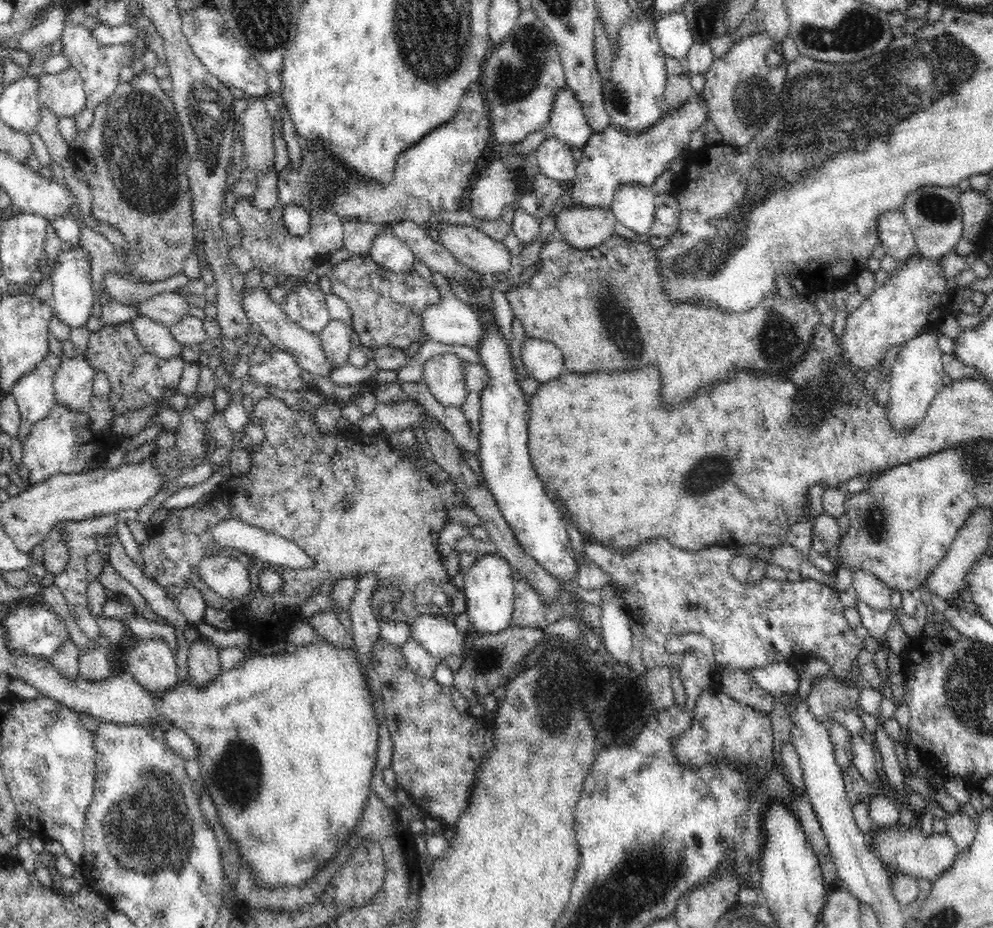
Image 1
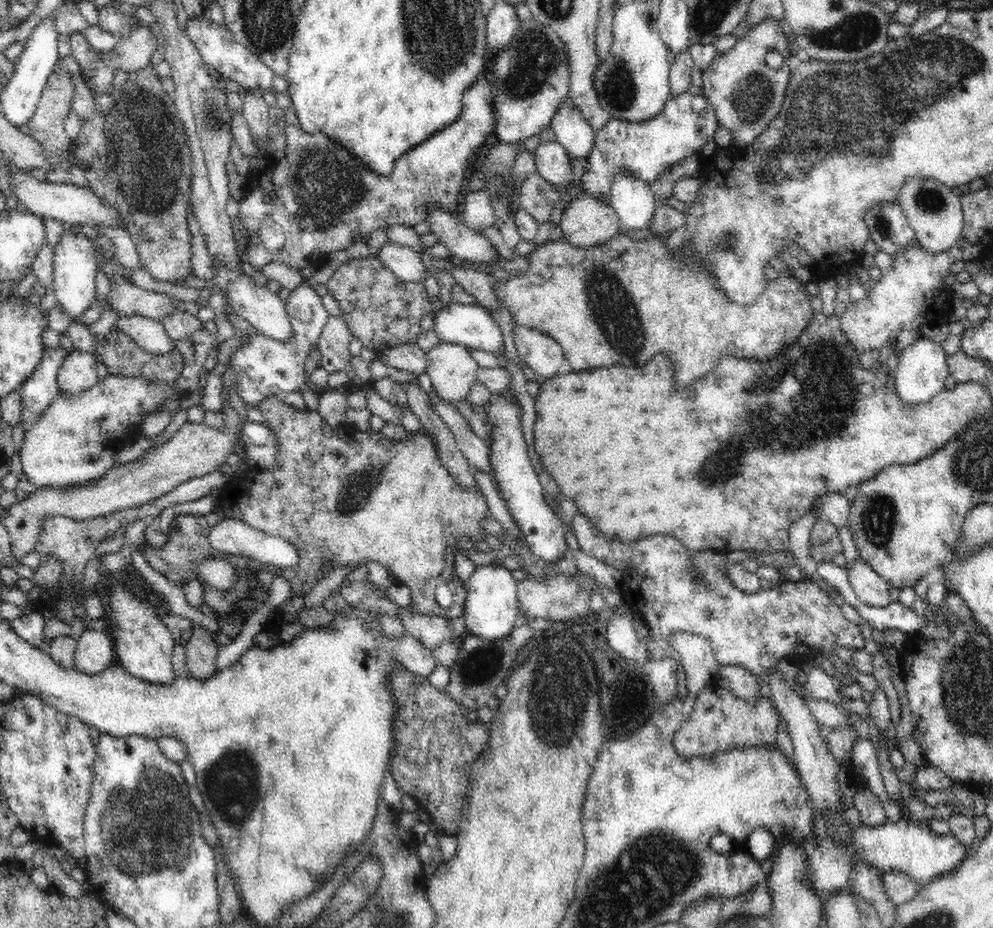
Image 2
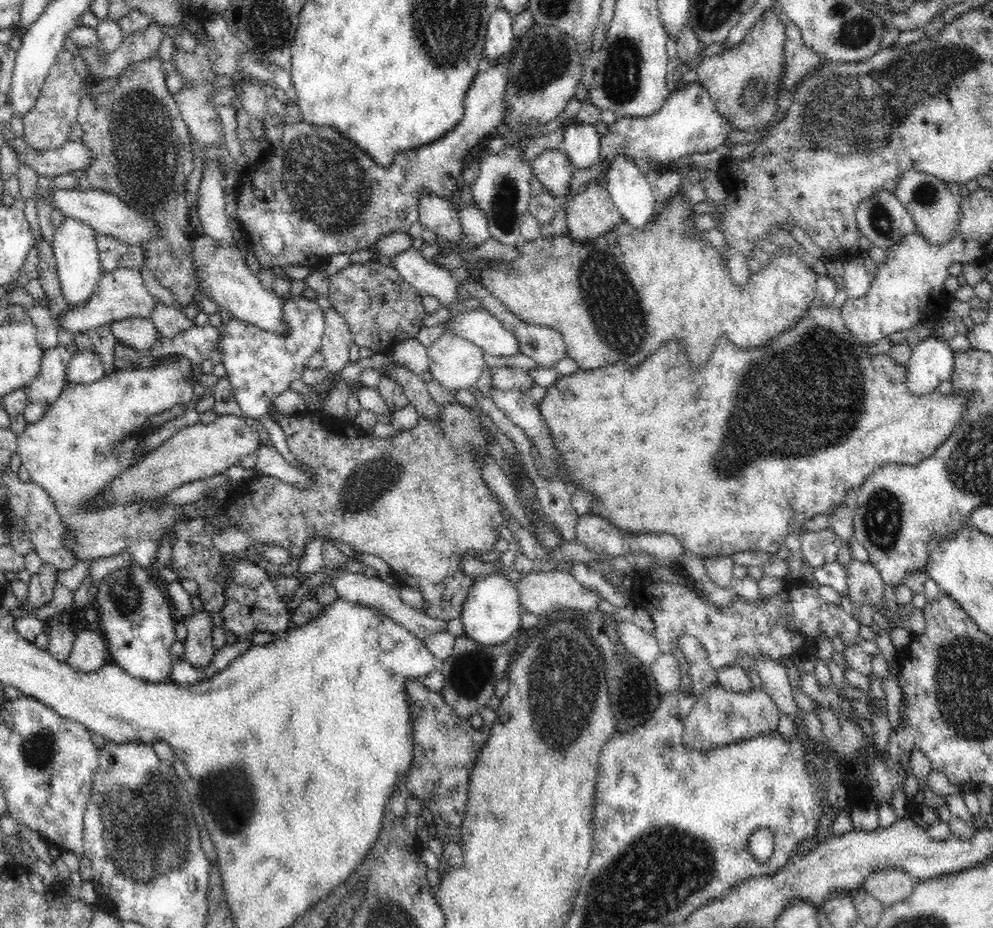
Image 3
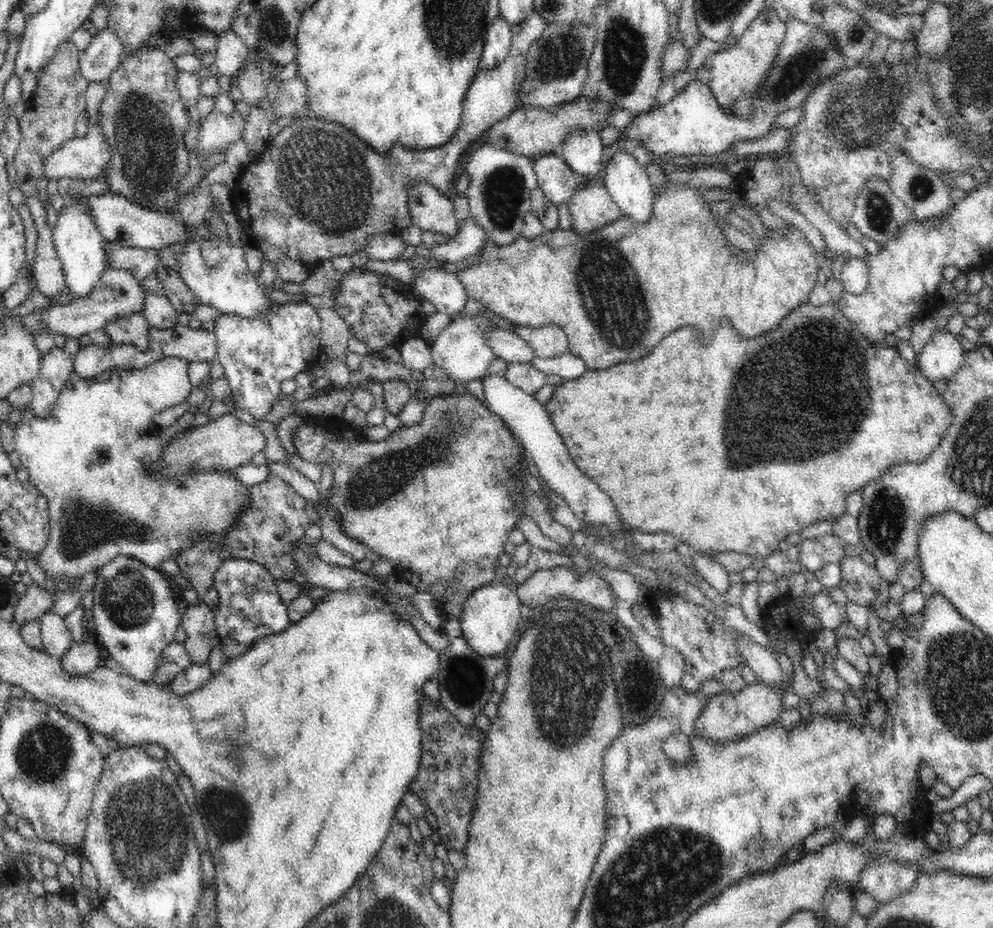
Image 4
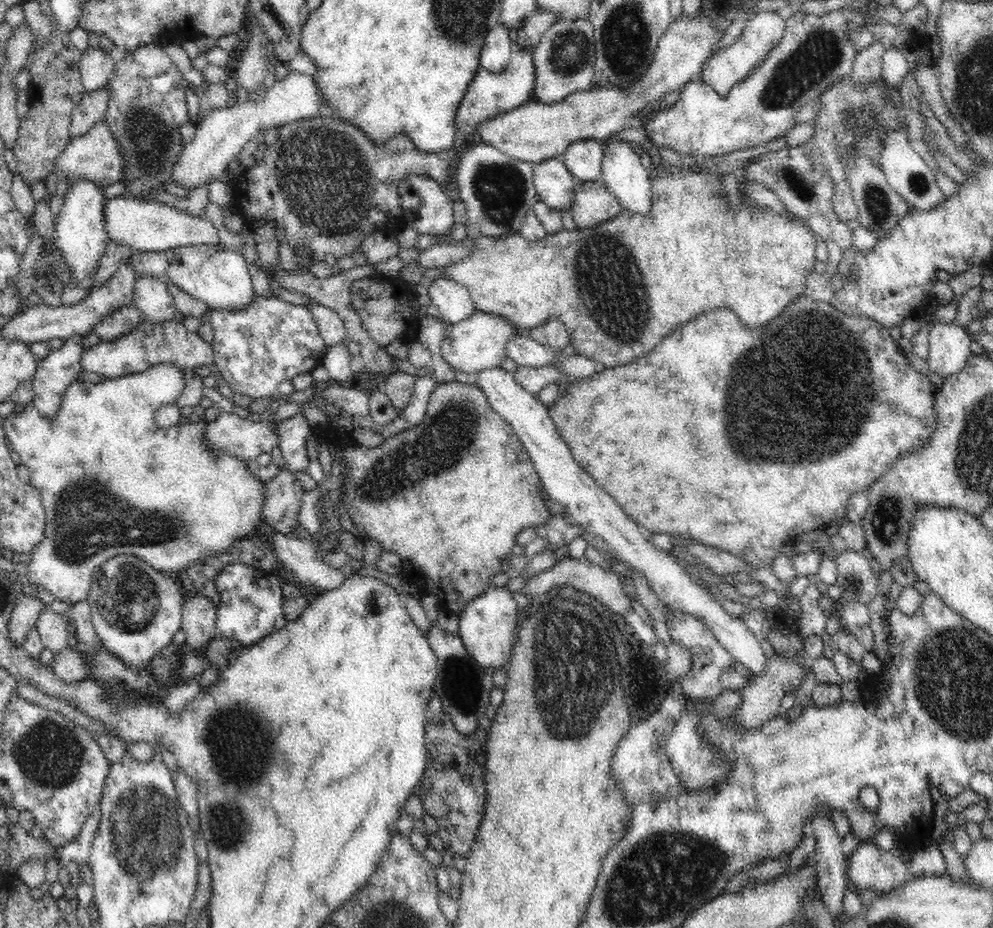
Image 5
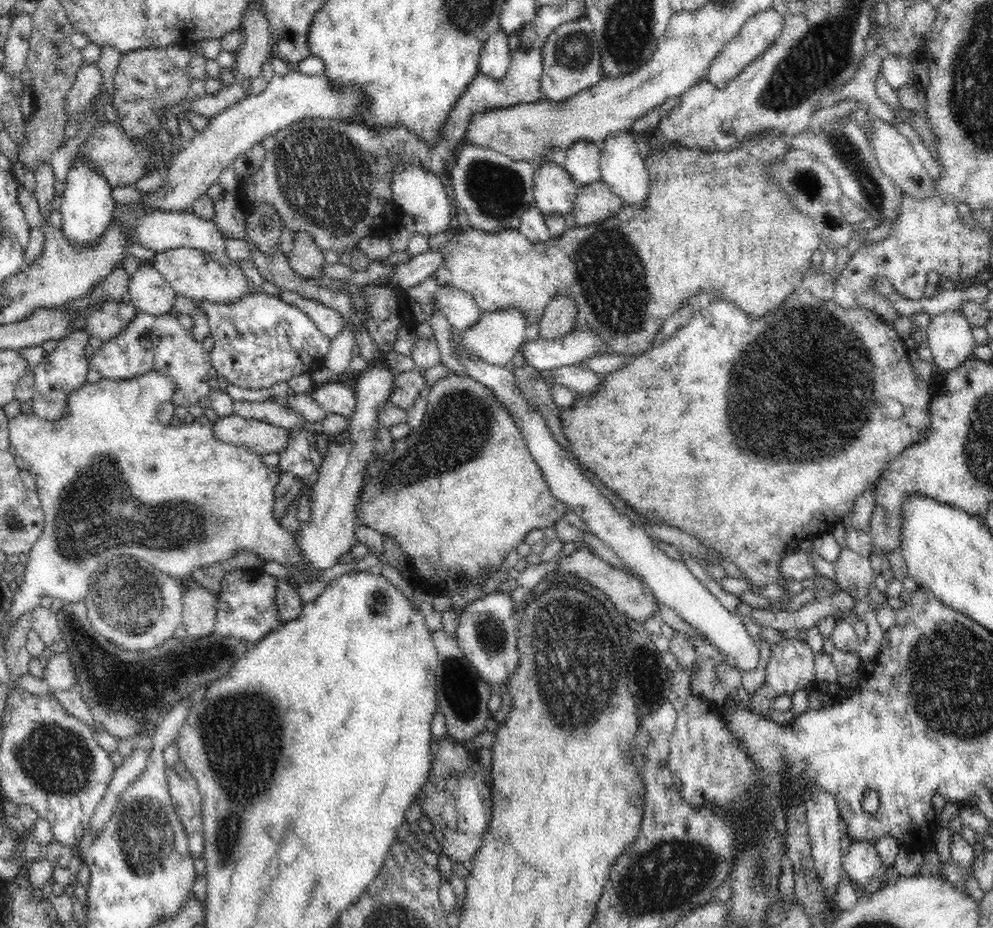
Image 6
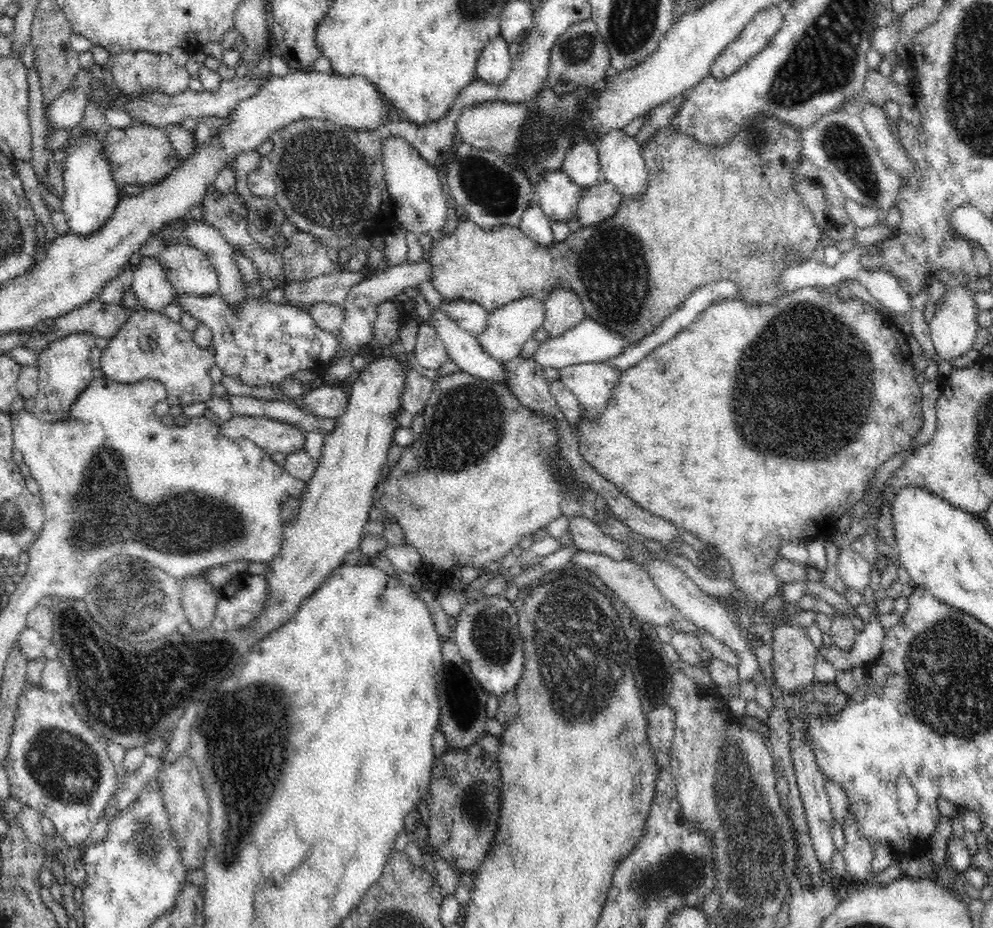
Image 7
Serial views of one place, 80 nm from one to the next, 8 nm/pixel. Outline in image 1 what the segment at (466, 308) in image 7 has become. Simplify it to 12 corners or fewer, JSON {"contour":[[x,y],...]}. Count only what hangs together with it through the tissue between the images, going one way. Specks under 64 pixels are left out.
{"contour":[[392,232],[376,235],[368,255],[382,268],[411,271],[410,247]]}

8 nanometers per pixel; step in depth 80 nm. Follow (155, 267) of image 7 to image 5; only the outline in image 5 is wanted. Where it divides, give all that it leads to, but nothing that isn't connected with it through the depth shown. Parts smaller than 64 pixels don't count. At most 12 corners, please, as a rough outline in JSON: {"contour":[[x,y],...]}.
{"contour":[[138,274],[133,304],[152,322],[177,309],[164,279]]}

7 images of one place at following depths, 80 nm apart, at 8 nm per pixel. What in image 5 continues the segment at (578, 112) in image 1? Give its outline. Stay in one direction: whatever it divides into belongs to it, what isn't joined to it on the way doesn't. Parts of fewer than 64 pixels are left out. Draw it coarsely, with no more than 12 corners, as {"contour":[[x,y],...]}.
{"contour":[[579,140],[565,150],[577,182],[600,180],[603,146]]}

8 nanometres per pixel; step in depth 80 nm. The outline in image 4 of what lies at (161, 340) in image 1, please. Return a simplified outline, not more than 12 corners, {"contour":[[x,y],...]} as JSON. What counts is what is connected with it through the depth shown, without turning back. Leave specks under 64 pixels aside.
{"contour":[[141,312],[116,318],[104,330],[114,345],[144,351],[150,328]]}

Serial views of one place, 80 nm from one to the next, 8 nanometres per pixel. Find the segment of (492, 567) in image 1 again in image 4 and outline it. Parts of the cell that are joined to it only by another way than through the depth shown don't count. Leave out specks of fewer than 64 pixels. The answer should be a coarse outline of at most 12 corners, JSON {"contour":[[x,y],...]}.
{"contour":[[510,584],[470,595],[459,618],[476,654],[506,654],[522,619]]}

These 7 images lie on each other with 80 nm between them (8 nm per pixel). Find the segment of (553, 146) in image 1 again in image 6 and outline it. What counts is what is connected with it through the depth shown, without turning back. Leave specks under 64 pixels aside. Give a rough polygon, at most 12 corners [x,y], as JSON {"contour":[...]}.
{"contour":[[544,161],[533,176],[535,206],[563,216],[578,184],[560,161]]}

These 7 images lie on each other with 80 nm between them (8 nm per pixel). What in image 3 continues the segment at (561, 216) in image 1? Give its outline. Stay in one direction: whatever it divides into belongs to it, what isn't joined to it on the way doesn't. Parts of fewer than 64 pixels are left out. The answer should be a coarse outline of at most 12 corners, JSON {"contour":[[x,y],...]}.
{"contour":[[591,182],[566,204],[568,235],[588,241],[622,221]]}

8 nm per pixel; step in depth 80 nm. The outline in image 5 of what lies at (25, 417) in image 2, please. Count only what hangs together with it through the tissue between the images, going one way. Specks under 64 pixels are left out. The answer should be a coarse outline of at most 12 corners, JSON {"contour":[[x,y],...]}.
{"contour":[[84,336],[36,365],[31,404],[51,419],[81,381]]}

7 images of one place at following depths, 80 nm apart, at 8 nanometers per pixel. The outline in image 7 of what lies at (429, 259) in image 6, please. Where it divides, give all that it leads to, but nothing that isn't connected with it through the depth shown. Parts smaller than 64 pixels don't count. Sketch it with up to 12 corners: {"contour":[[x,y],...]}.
{"contour":[[428,261],[374,272],[343,302],[338,360],[373,342],[378,305],[431,279]]}

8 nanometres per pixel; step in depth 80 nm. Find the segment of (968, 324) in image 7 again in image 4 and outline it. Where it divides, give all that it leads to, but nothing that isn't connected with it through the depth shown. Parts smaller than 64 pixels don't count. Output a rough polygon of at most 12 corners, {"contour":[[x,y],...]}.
{"contour":[[946,329],[934,331],[915,365],[928,383],[946,382],[966,351]]}

